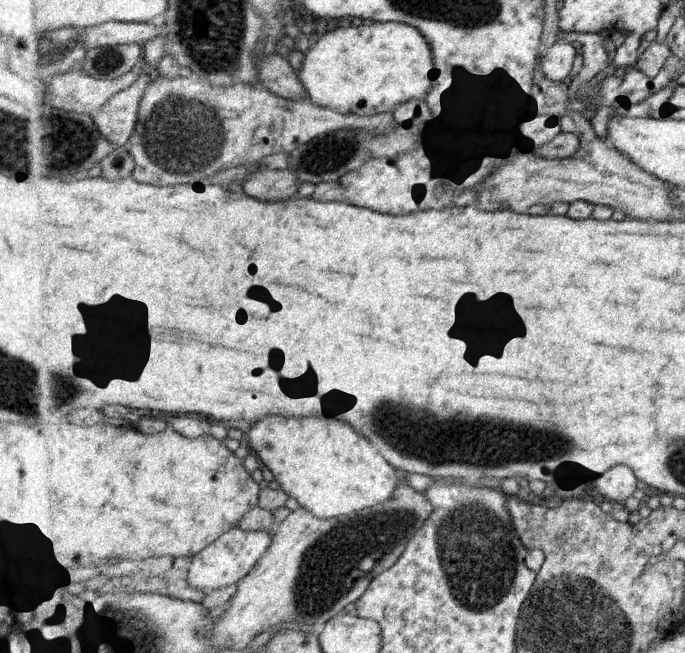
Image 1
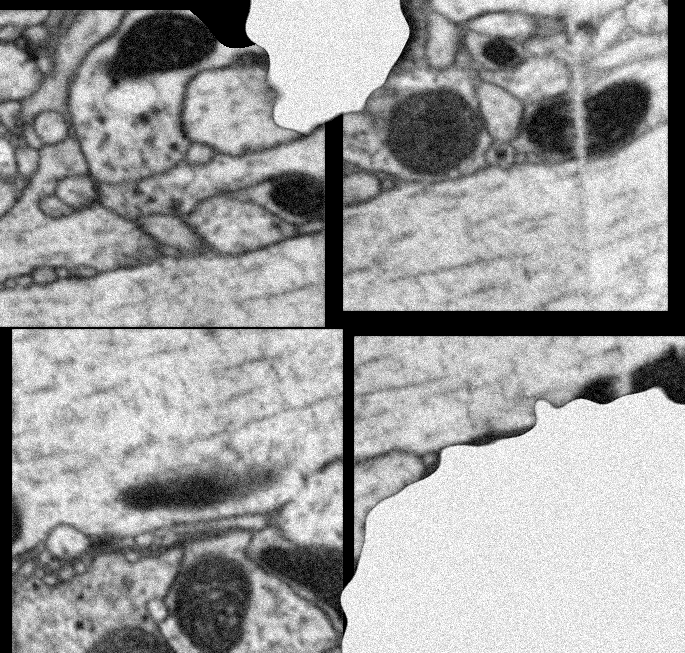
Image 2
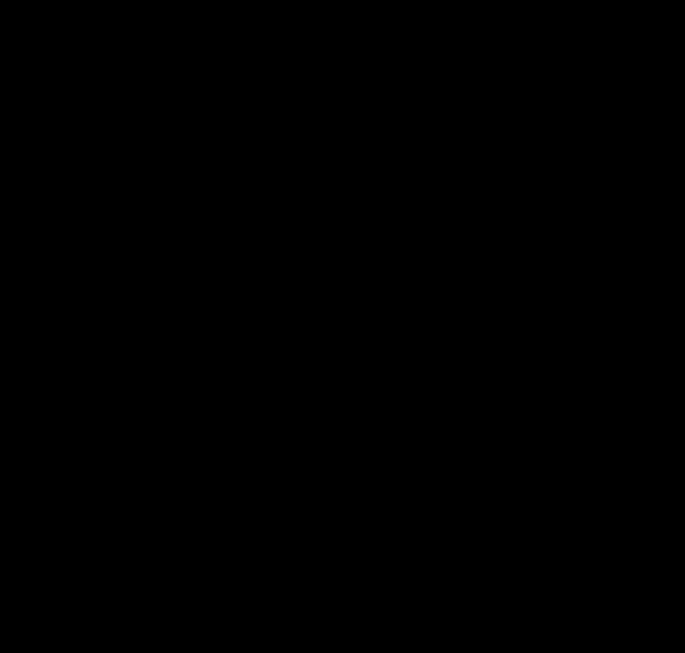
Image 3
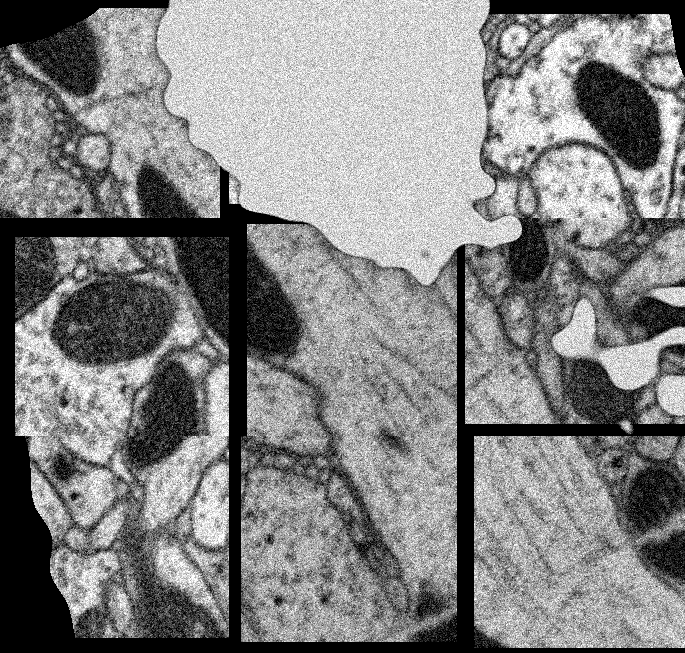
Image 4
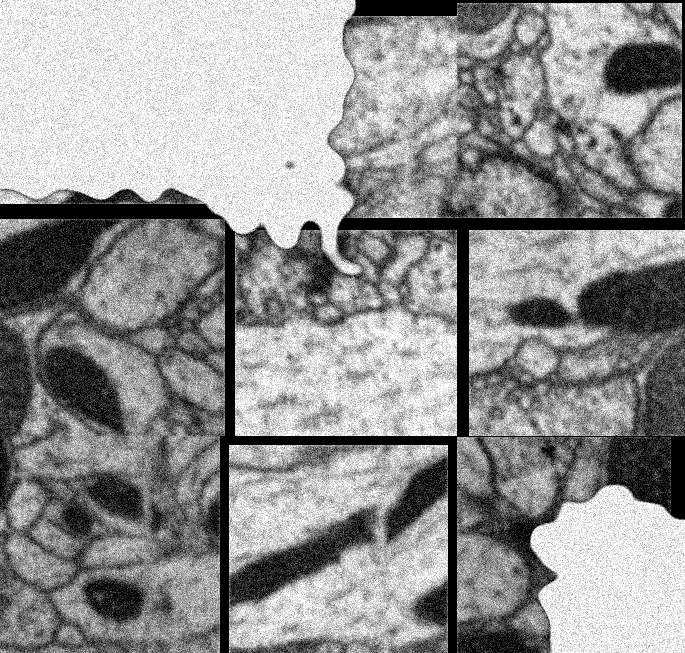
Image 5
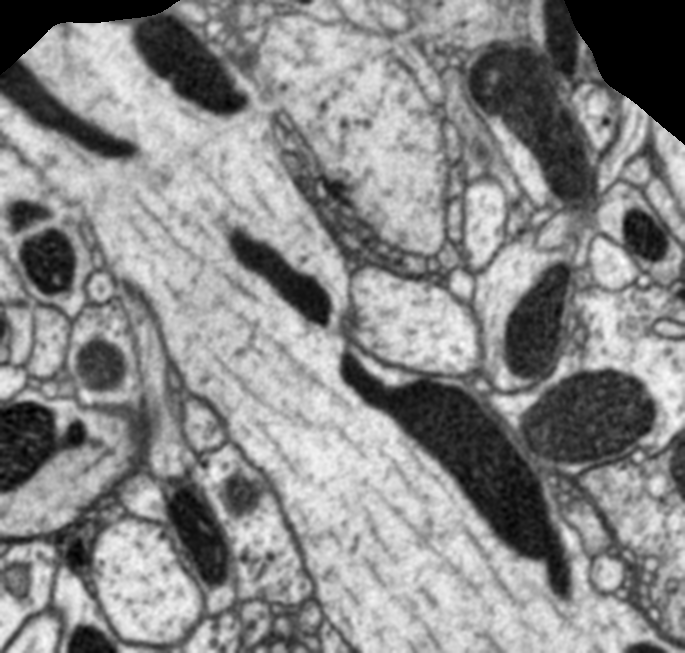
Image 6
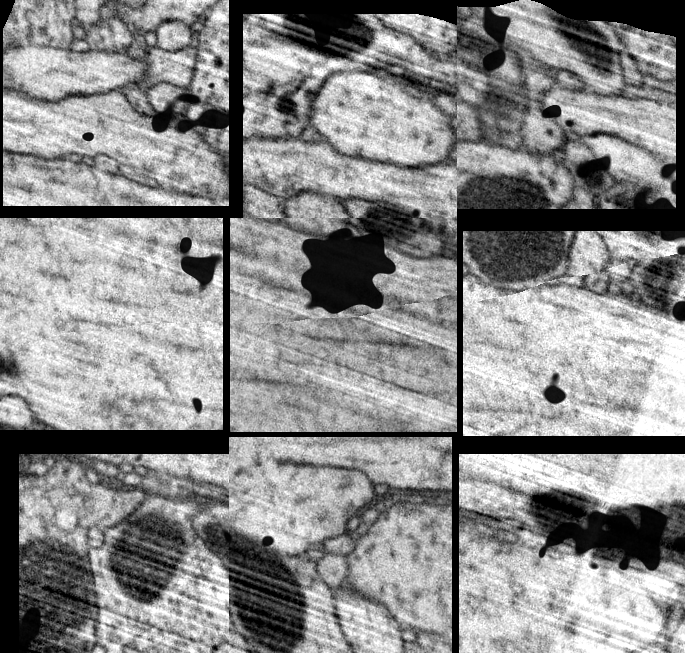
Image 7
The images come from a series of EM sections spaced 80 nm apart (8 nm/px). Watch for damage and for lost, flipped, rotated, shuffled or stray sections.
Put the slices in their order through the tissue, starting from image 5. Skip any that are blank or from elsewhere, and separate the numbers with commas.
5, 6, 4, 1, 2, 7

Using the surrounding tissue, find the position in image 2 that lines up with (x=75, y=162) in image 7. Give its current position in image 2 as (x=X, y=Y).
(x=12, y=285)

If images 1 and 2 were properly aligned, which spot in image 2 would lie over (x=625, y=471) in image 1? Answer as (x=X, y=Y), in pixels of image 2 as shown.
(x=56, y=531)

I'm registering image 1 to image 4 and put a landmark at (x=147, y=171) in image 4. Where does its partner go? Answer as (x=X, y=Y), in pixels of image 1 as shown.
(x=578, y=442)

